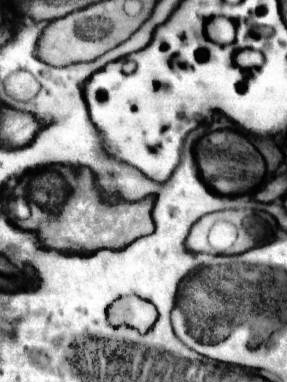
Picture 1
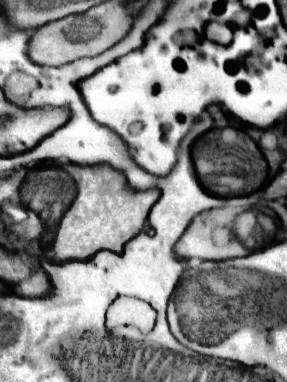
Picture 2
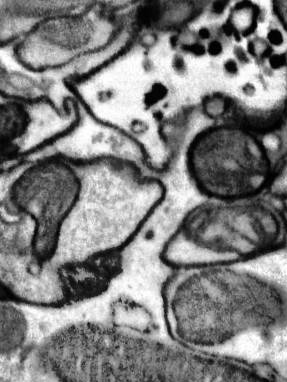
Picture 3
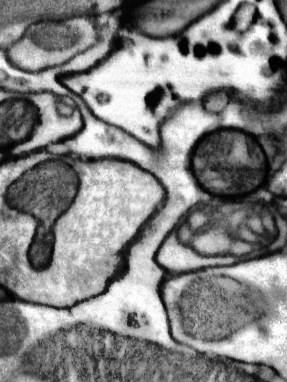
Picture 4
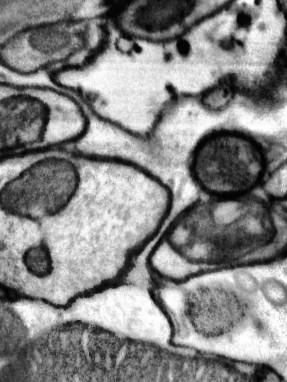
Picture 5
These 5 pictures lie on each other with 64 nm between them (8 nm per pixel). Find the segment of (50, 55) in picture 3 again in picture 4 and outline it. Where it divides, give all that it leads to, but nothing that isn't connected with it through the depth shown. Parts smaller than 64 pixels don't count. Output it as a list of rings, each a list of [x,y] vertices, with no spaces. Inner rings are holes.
[[[74,16],[74,18],[60,20],[60,22],[48,20],[48,22],[32,24],[24,32],[24,36],[6,50],[6,54],[14,66],[28,70],[28,72],[36,72],[36,70],[44,70],[44,68],[68,62],[78,52],[90,48],[96,40],[98,40],[98,32],[90,16]]]

